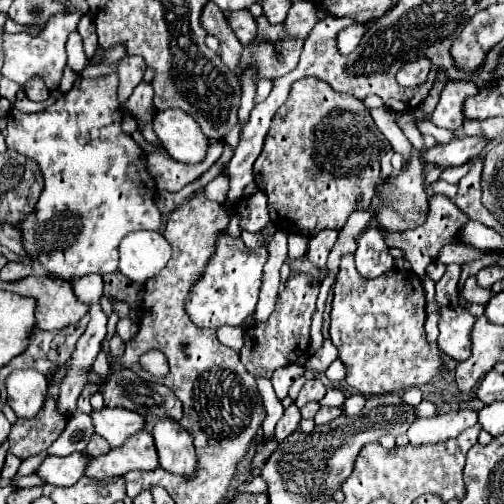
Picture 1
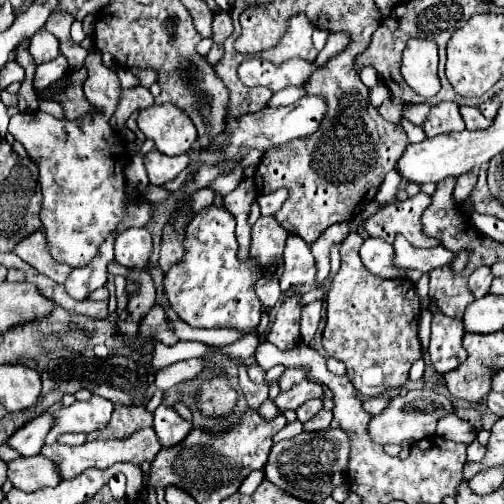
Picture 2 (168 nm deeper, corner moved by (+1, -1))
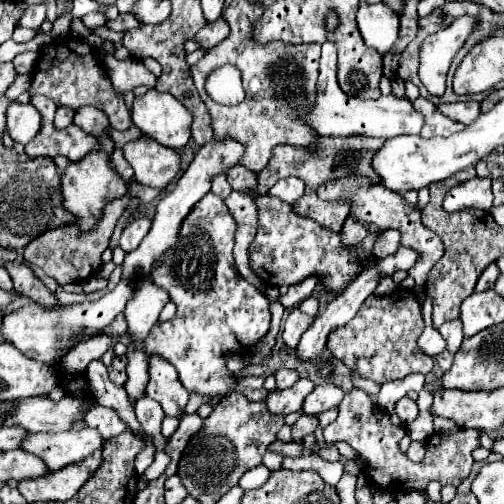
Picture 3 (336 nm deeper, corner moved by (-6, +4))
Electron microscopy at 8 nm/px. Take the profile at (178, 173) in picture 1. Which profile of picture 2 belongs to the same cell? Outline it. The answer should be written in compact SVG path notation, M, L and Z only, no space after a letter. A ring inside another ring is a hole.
M151 151L145 155L145 169L147 177L153 185L165 185L173 181L187 165L189 165L189 155L179 155L179 157L167 157L161 151Z

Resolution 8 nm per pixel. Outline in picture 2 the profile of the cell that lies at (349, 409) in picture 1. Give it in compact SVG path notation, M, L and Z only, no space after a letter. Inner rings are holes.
M373 397L373 399L365 399L363 401L363 409L371 415L377 415L379 411L383 411L383 407L387 405L387 399L385 397Z

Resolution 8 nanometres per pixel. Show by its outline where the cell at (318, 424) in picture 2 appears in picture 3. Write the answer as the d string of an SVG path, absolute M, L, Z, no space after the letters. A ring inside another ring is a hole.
M302 414L294 424L292 424L292 440L302 440L306 434L316 432L318 428L318 418Z

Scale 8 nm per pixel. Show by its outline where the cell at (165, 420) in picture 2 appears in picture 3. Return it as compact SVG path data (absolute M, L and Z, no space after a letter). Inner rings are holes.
M150 354L148 362L148 388L146 396L156 400L166 416L182 416L182 410L188 402L188 392L180 382L176 382L176 370L172 370L172 364L168 364L162 356Z

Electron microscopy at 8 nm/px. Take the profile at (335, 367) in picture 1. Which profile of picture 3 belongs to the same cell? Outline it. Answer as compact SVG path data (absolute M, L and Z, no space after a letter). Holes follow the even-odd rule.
M354 388L348 392L340 406L338 406L338 418L324 428L324 438L326 442L334 440L344 440L348 442L360 456L360 460L366 464L366 474L384 490L392 492L402 492L402 490L418 490L424 488L428 482L438 480L442 486L452 484L460 486L462 480L468 478L474 458L472 450L480 446L480 430L458 430L454 434L438 434L434 432L426 440L426 458L422 462L410 462L406 454L400 452L398 442L404 436L404 426L394 426L390 422L390 414L376 406L372 398L364 392Z

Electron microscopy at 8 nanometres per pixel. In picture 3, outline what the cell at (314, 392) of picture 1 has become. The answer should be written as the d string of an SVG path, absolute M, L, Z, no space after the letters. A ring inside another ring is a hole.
M300 378L294 386L284 390L274 390L266 396L266 408L272 414L286 416L290 412L300 412L304 398L314 390L314 384L306 378Z

